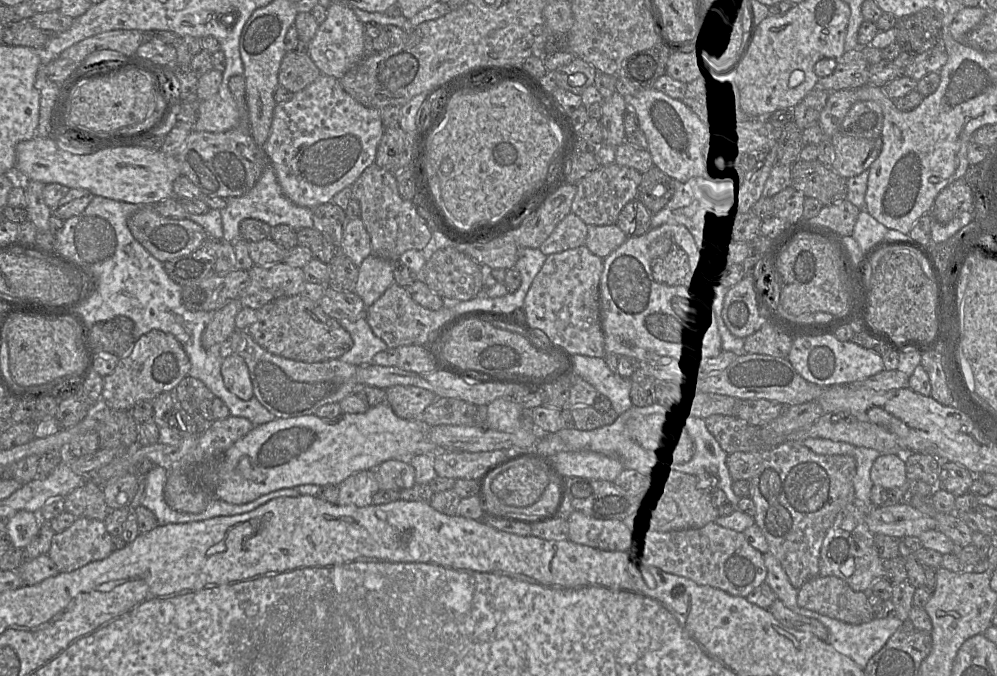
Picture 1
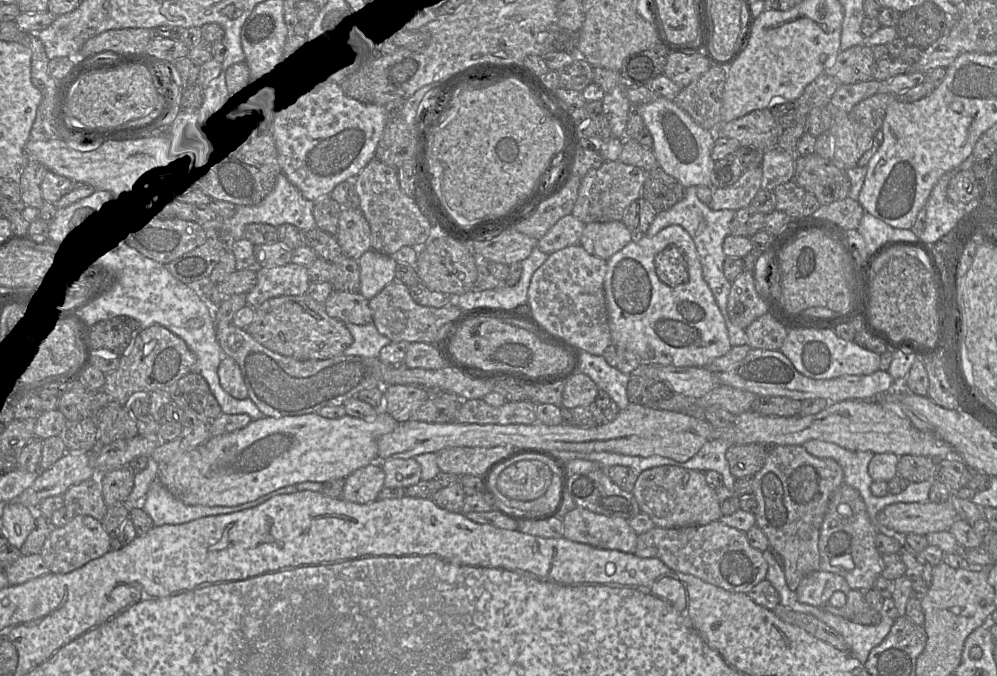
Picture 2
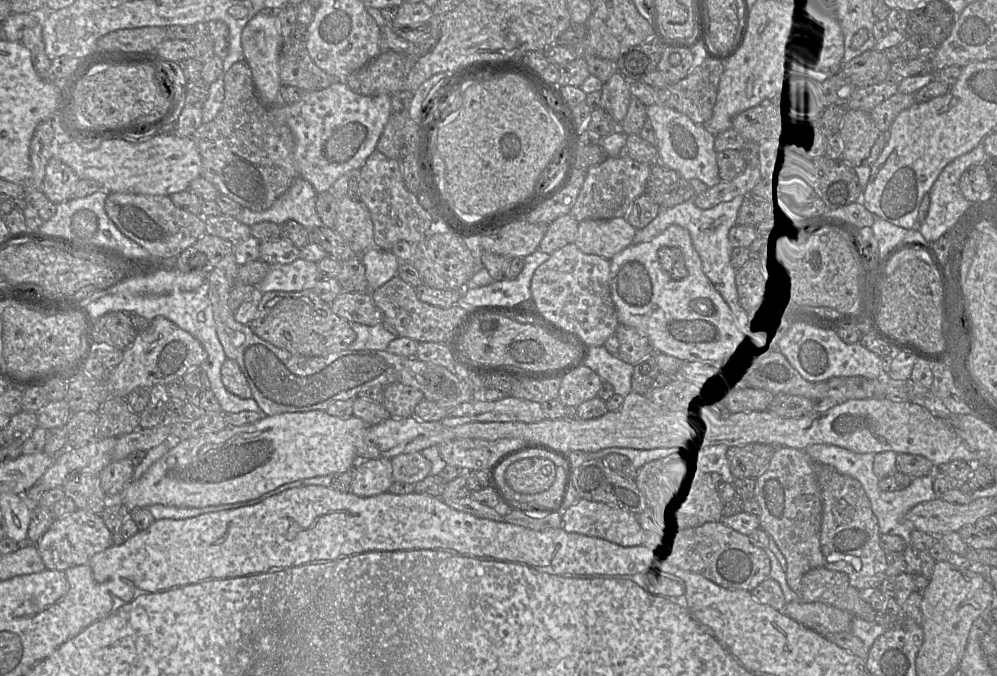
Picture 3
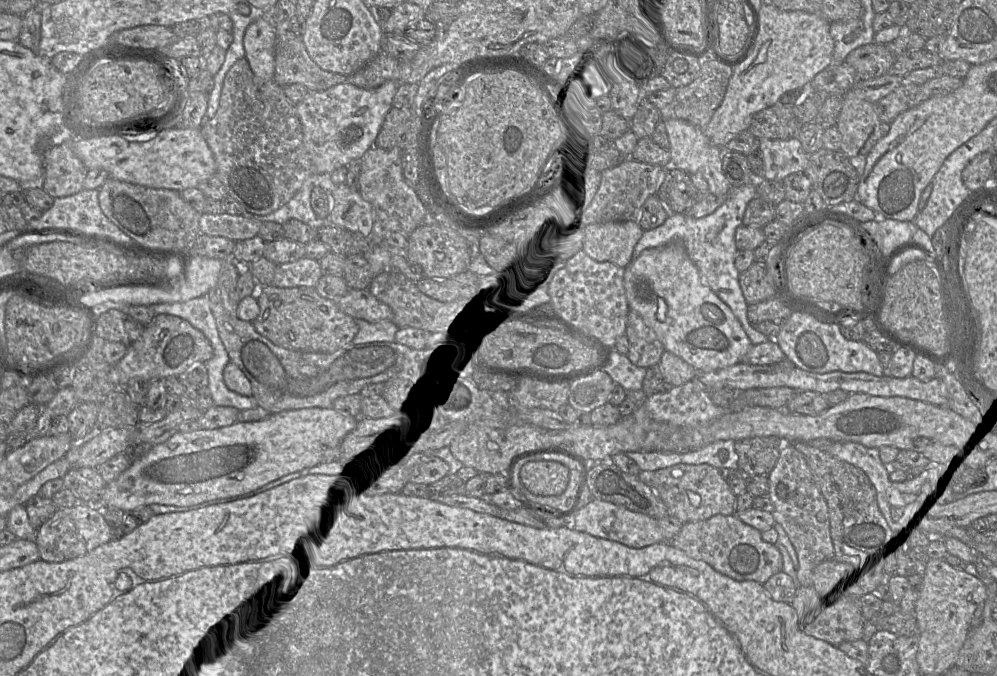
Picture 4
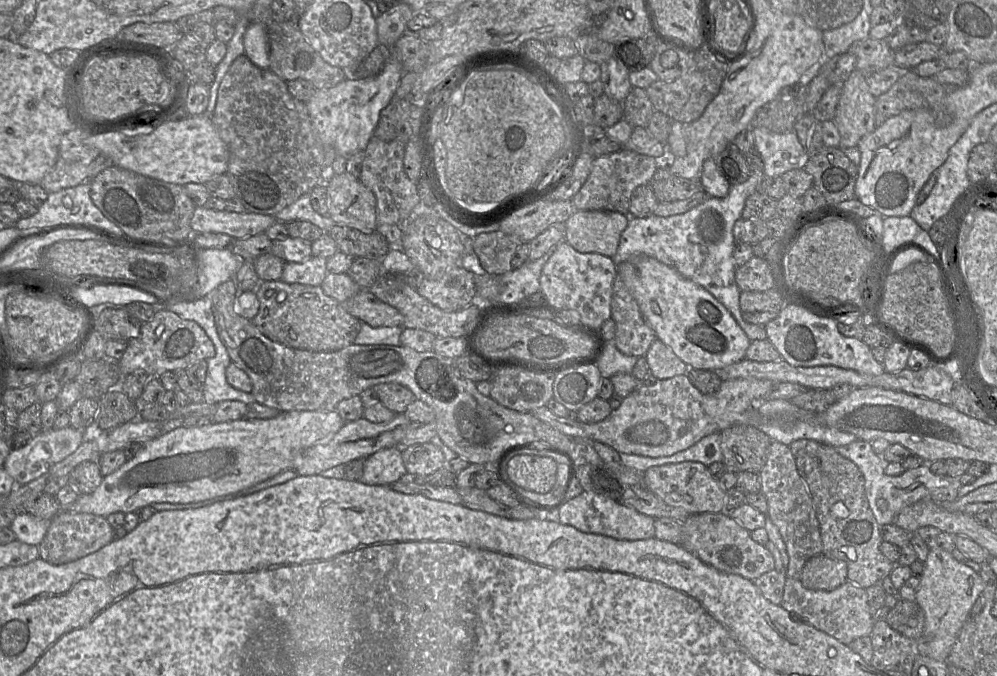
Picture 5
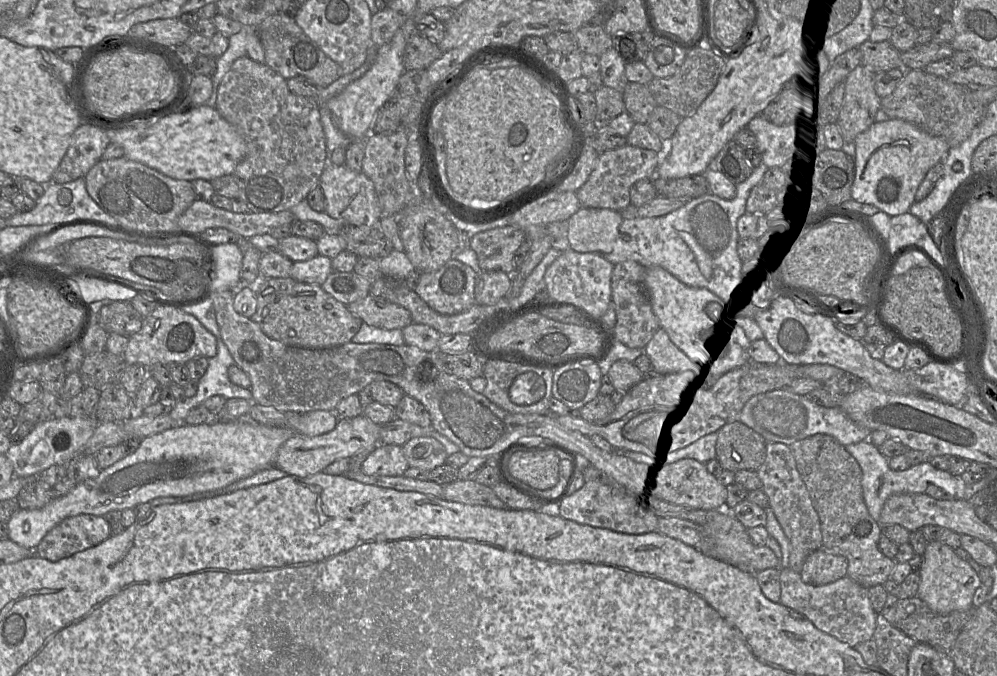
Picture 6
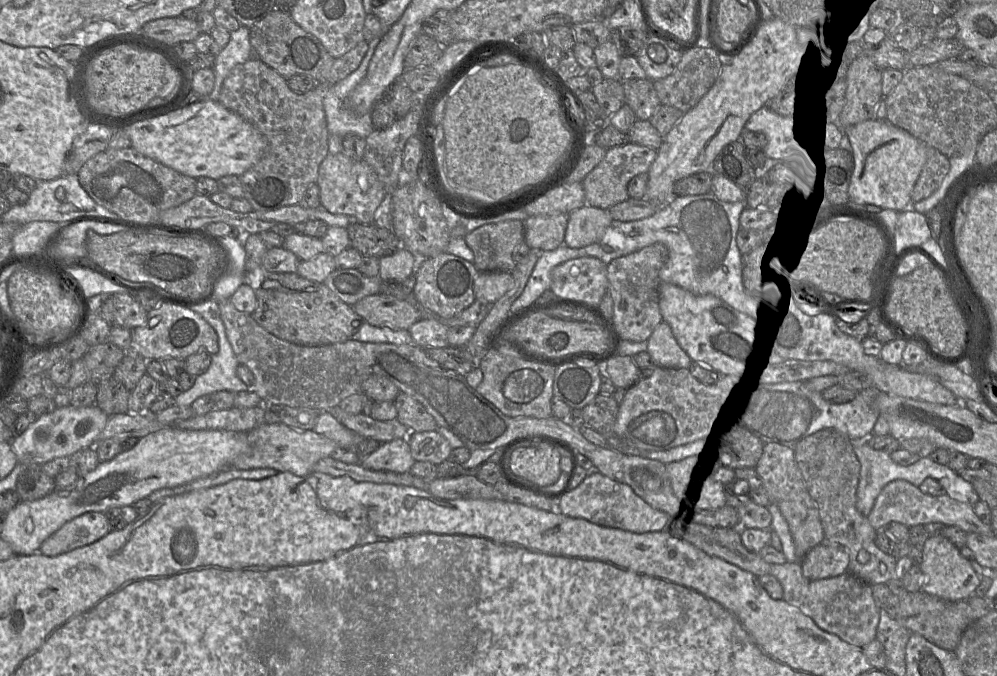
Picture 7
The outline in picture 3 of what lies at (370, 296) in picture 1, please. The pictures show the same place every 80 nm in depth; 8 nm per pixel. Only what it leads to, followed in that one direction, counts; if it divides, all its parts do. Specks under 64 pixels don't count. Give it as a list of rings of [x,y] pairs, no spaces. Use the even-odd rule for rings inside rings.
[[[374,246],[364,251],[360,257],[365,266],[369,292],[375,291],[398,273],[400,260],[392,250]]]

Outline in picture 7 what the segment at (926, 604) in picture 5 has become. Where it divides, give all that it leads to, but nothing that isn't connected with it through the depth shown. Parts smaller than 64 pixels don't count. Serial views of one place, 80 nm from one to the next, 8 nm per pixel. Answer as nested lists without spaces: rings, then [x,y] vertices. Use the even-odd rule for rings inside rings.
[[[941,535],[929,536],[922,547],[920,562],[922,572],[921,590],[949,601],[959,601],[974,595],[980,577],[973,569],[969,559],[963,557],[959,549]]]

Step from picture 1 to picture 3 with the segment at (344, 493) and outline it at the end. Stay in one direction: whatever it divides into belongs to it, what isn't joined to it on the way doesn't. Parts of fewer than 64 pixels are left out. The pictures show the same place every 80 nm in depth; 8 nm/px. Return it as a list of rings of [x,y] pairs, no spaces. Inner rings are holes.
[[[391,459],[360,460],[355,465],[355,476],[350,492],[359,497],[372,497],[388,492],[394,482]]]

